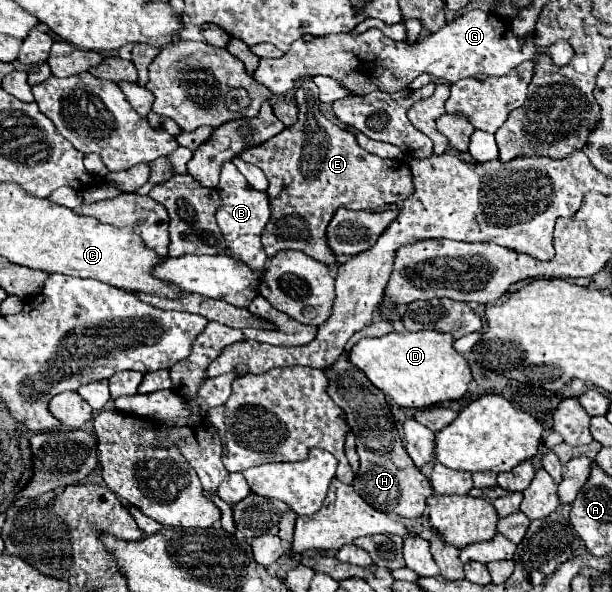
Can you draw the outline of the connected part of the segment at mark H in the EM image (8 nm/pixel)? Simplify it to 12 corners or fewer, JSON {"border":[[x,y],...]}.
{"border":[[345,358],[325,370],[361,460],[353,488],[385,514],[419,518],[431,482],[405,452],[385,394]]}

